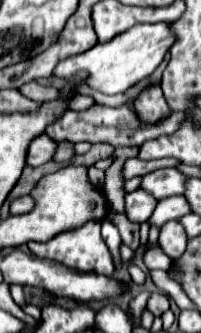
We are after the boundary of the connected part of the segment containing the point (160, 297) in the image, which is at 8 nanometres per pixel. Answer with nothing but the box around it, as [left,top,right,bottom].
[147,293,169,317]

